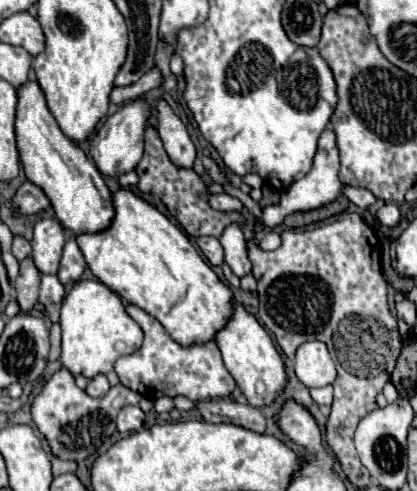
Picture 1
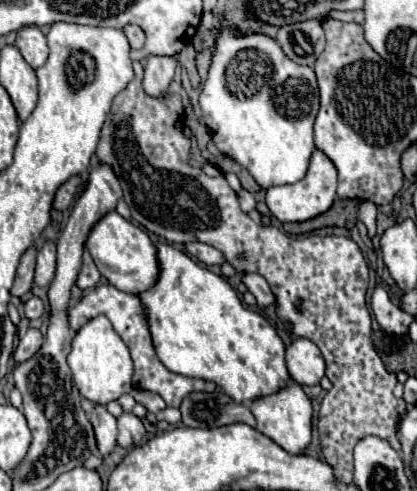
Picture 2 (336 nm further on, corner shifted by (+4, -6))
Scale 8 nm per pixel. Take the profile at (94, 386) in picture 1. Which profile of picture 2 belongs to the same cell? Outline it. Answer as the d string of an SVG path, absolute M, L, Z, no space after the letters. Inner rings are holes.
M96 404L90 414L90 422L96 432L96 442L98 442L100 454L104 456L104 454L112 452L116 446L116 418L106 410L106 406Z

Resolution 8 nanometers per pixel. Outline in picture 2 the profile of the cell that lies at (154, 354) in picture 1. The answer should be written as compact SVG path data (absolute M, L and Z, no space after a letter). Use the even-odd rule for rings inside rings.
M112 284L106 286L96 286L94 290L86 292L82 296L82 300L68 310L68 322L72 326L72 330L78 330L82 324L86 324L90 318L104 314L108 316L108 320L112 322L114 330L118 332L118 336L124 340L124 344L130 348L132 360L134 360L134 386L154 392L158 396L164 398L164 402L168 406L180 406L180 402L184 400L184 396L188 396L190 392L214 392L216 384L214 382L206 382L206 380L194 380L194 378L186 378L180 374L170 374L166 370L166 366L158 360L154 346L152 346L152 338L148 332L148 324L142 316L142 308L140 308L140 298L134 294L126 294L122 290L118 290Z

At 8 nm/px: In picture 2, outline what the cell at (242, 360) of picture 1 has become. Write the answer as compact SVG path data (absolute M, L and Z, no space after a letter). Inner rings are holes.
M288 380L278 392L270 396L260 396L250 402L250 410L256 418L256 430L272 438L278 446L282 446L290 454L300 454L312 440L312 404L304 394L302 386L294 380Z

